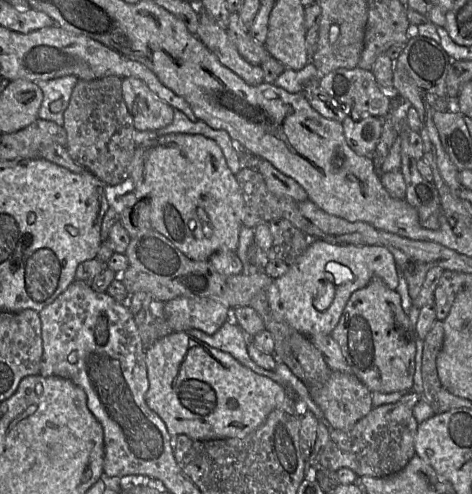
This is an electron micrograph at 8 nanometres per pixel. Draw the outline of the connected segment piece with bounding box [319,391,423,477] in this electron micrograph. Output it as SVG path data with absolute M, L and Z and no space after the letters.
M408 391L395 403L373 407L372 410L360 419L349 430L330 430L329 441L319 459L319 466L337 472L340 468L349 468L358 477L384 477L402 470L409 460L415 455L414 440L418 422L413 415L413 407L422 399L422 395Z

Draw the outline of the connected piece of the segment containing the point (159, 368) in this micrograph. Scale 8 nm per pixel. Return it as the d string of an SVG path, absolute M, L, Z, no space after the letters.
M173 331L170 334L158 339L151 346L147 347L145 350L145 363L149 381L149 388L145 395L146 403L149 408L157 413L159 417L164 421L171 436L185 434L190 438L196 440L212 440L234 437L242 438L261 426L266 420L269 413L284 400L287 394L289 394L286 388L284 388L279 383L268 377L256 374L251 369L242 365L231 354L207 345L206 343L192 336L187 331Z

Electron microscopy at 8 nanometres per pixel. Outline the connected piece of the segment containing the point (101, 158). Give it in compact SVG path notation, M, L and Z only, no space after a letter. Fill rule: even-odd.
M117 76L78 80L63 116L66 149L71 158L110 186L118 185L131 176L132 159L137 147L137 130L123 97L122 81L123 78Z

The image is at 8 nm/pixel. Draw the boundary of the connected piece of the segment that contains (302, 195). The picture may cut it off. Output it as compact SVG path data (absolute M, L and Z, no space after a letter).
M260 159L256 170L263 176L270 192L301 202L308 199L306 191L292 178L281 173L268 160Z

